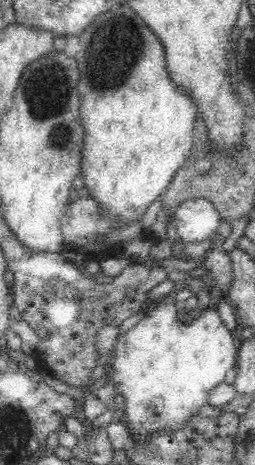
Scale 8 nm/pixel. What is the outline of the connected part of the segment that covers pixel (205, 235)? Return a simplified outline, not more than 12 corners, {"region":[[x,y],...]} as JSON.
{"region":[[190,199],[175,211],[172,237],[209,240],[220,225],[213,203]]}

